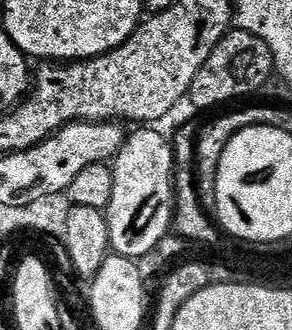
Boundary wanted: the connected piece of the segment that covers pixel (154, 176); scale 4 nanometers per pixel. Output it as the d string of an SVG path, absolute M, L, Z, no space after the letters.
M137 129L128 136L121 151L112 160L115 189L105 211L109 226L109 246L114 252L141 261L165 239L174 226L174 150L170 140L157 129Z

